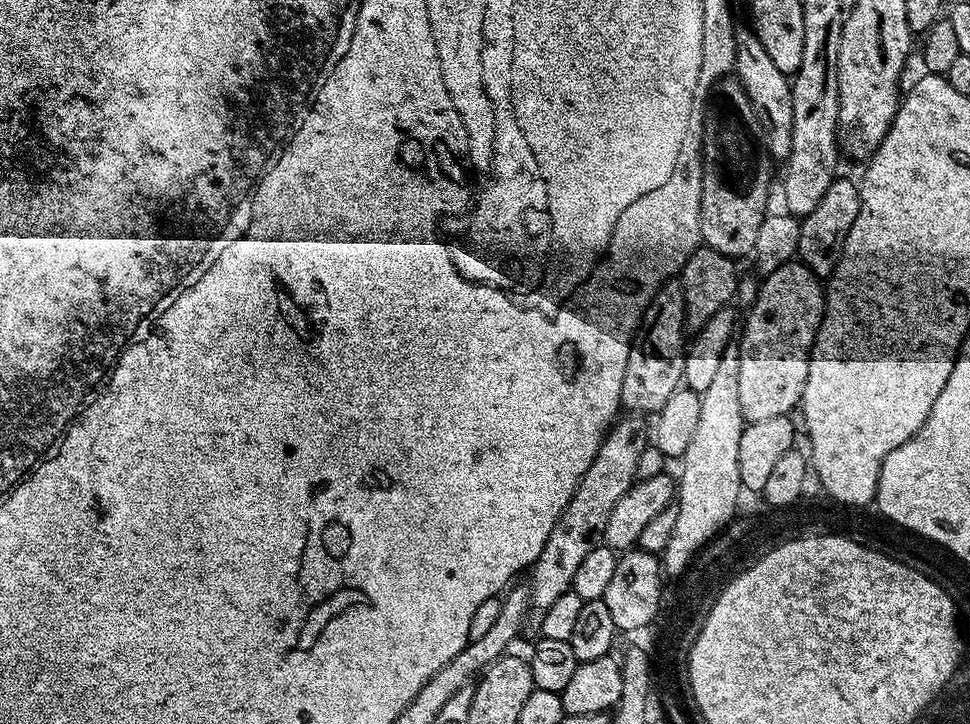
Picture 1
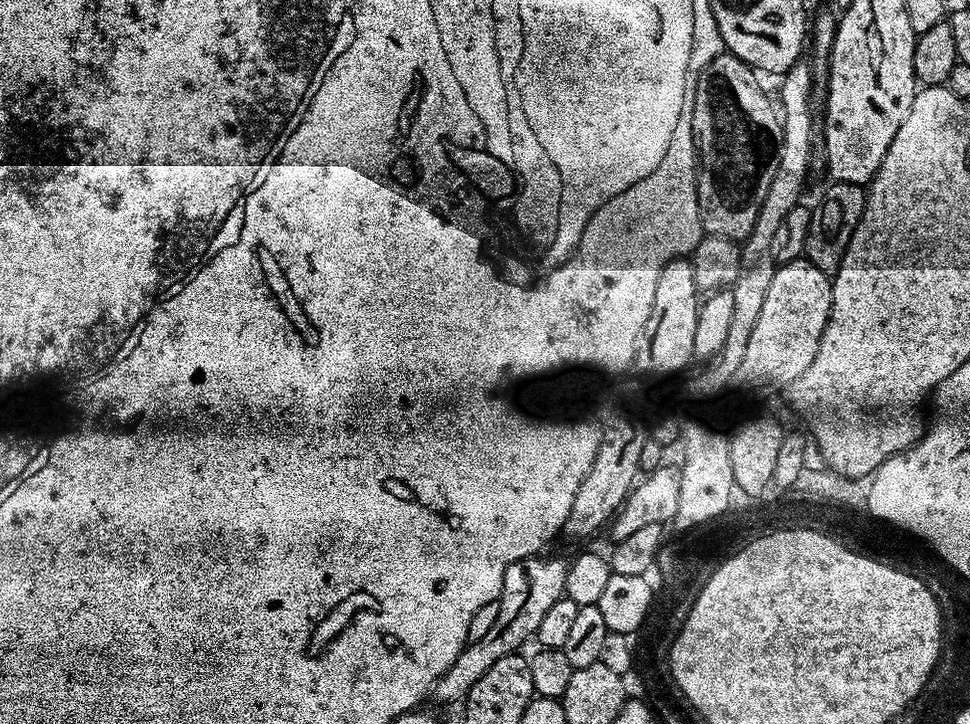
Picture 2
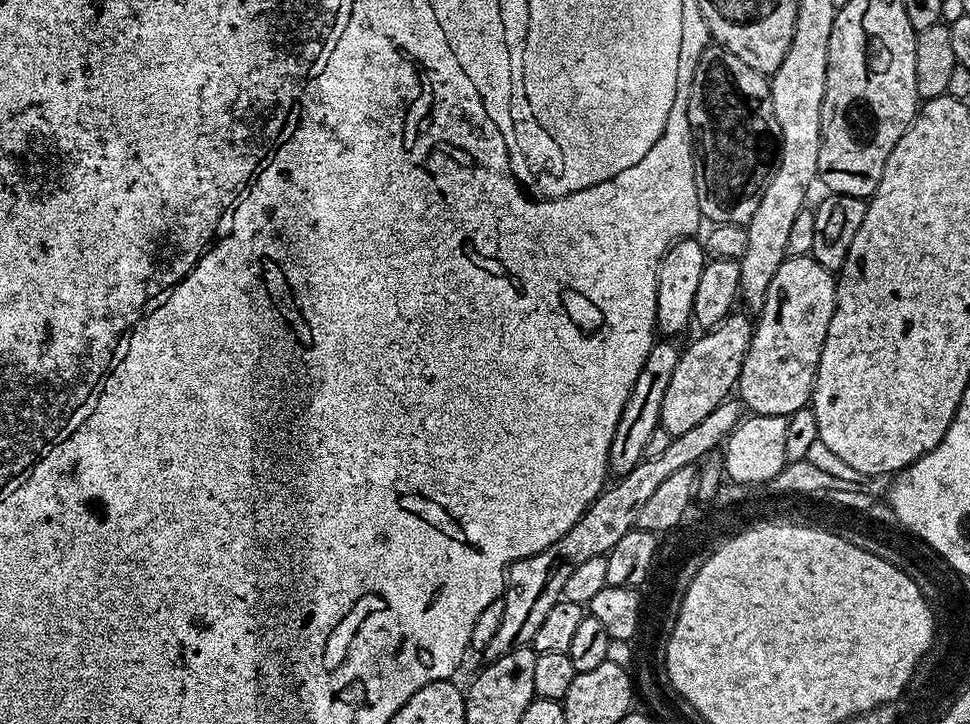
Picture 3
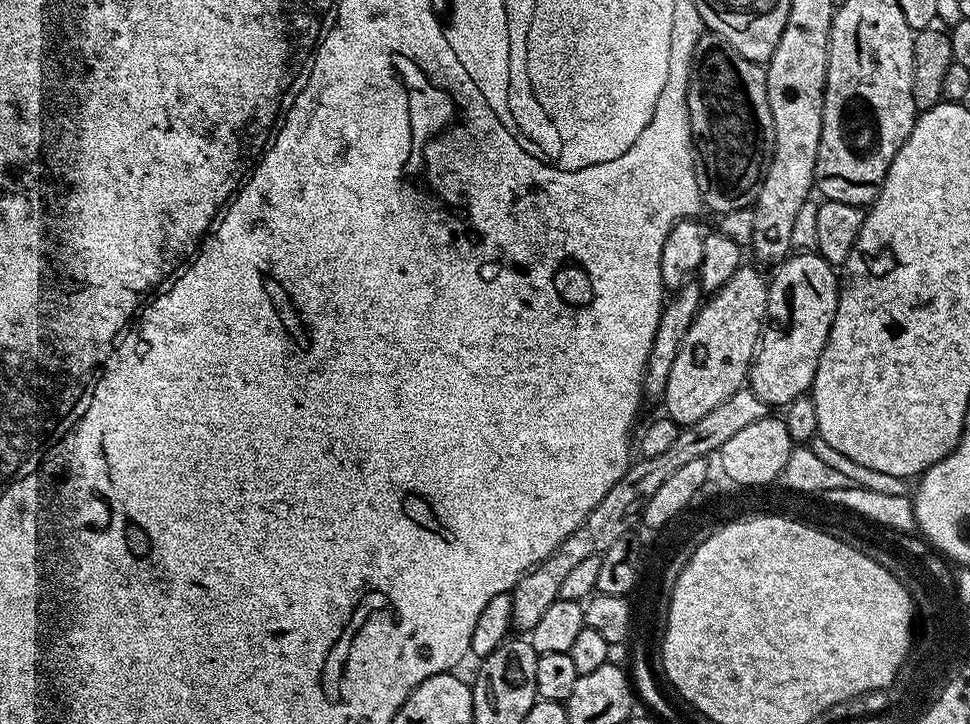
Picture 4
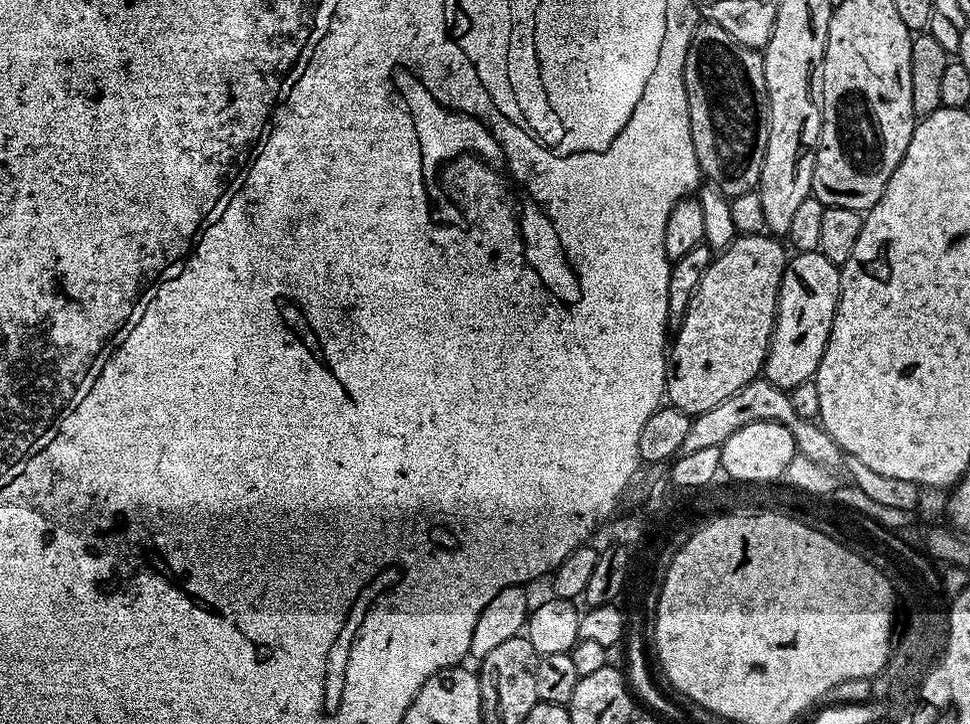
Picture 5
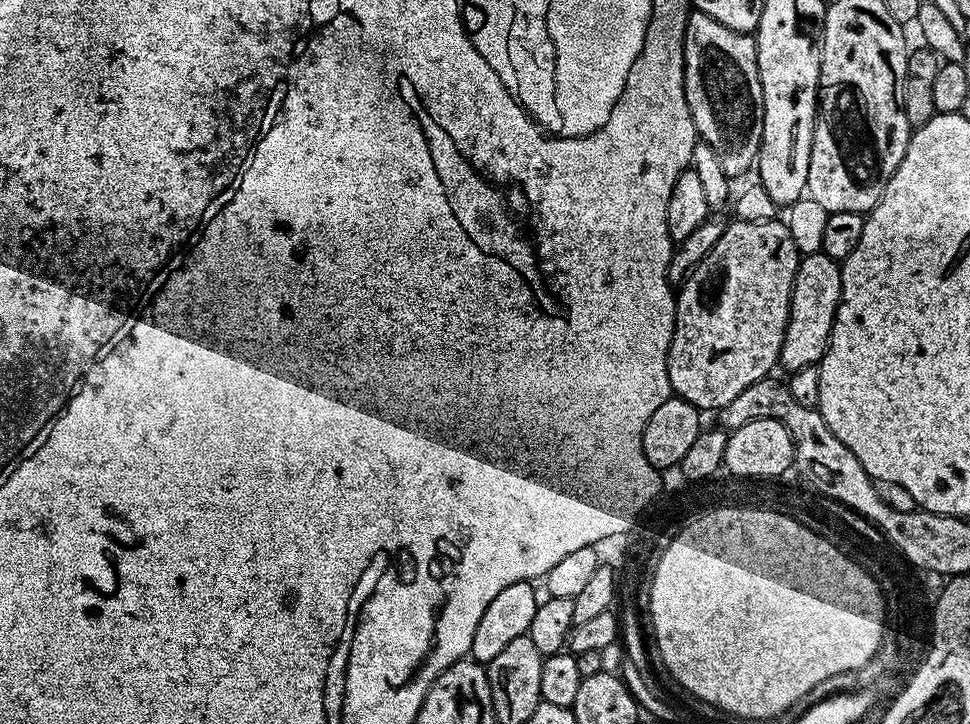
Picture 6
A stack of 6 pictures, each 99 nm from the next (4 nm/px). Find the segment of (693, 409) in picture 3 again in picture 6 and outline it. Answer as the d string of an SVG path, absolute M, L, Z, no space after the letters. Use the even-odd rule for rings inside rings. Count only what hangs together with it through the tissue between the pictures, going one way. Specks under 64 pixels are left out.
M733 219L731 223L725 227L722 238L714 242L714 250L698 262L674 296L676 325L668 347L668 377L673 393L699 410L724 408L746 386L754 386L754 382L765 379L771 373L768 371L779 365L794 278L800 265L800 251L783 219L770 222Z

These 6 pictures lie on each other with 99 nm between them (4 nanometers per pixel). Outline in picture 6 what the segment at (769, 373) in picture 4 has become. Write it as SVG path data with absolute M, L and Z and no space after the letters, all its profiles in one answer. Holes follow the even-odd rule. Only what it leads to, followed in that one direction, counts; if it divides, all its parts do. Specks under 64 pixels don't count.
M822 251L801 256L790 298L788 325L780 351L779 367L785 368L785 373L797 372L811 364L819 365L828 350L828 342L832 338L832 323L836 320L836 307L840 302L840 264Z

